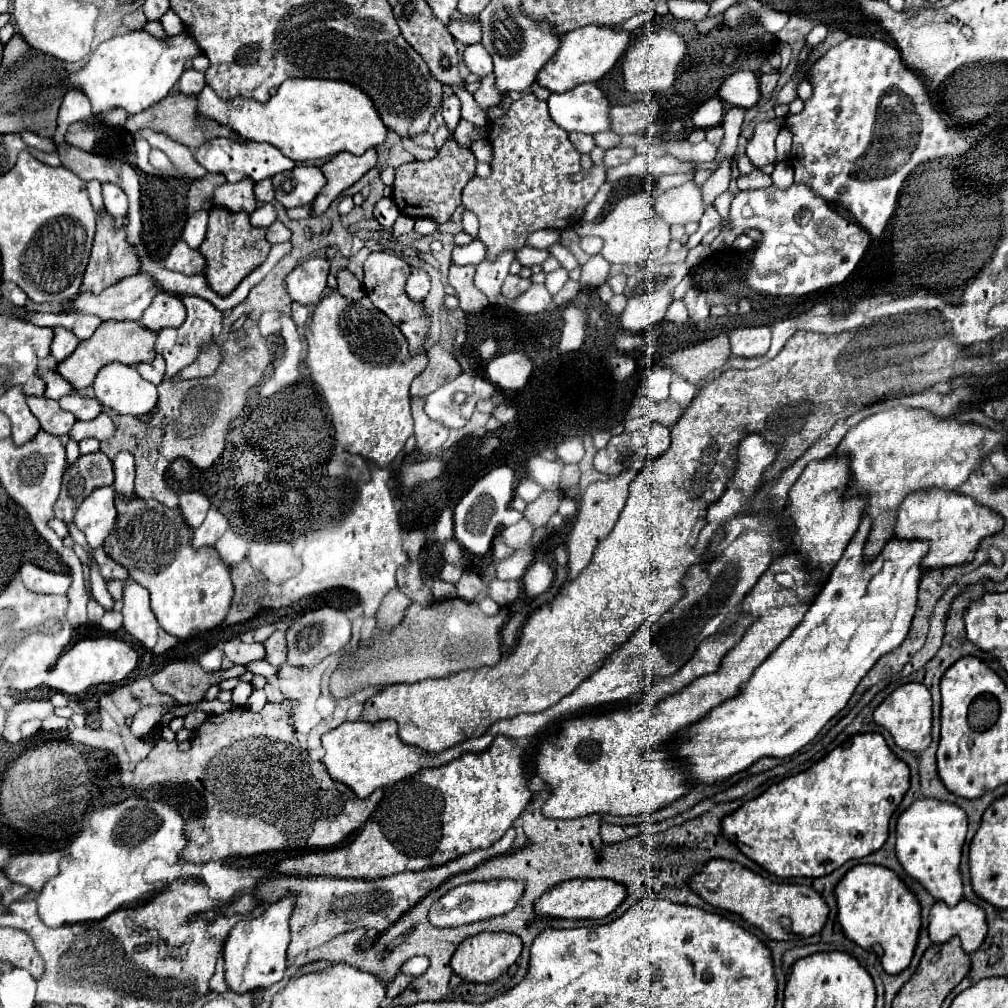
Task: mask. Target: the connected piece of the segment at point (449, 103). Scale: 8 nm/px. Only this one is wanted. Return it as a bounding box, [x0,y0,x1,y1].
[442,95,460,135]

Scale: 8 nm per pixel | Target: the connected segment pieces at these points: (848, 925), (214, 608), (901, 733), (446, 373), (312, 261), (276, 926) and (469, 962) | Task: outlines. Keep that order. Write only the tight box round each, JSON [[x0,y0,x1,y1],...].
[[834,865,920,975],[104,495,234,639],[874,683,932,753],[410,341,460,395],[286,257,330,307],[224,893,298,993],[450,933,522,983]]

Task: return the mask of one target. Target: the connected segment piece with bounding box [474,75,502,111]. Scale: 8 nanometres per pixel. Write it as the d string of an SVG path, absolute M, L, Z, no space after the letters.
M494 75L480 79L480 89L474 93L474 99L480 105L480 109L484 109L484 111L502 99L502 95L498 95L494 91Z

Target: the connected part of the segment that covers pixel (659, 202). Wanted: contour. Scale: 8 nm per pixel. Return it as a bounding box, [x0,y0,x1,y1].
[656,181,704,225]

